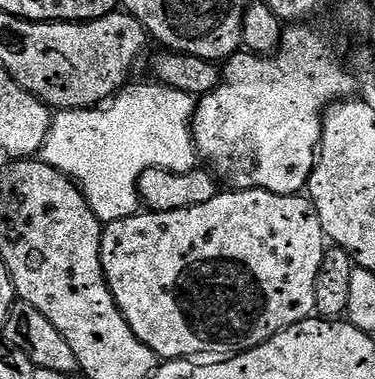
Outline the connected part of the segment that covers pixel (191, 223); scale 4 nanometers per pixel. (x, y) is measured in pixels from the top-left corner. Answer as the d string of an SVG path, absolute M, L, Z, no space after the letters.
M232 190L215 195L209 204L197 204L197 208L181 208L177 212L137 212L128 218L104 225L101 240L101 264L107 287L113 292L113 300L117 308L125 316L129 328L160 360L195 360L198 354L207 356L227 356L232 352L251 350L268 342L285 328L312 317L315 309L315 285L317 272L321 268L321 260L325 249L325 235L321 228L321 220L317 216L317 208L311 203L310 197L298 194L278 194L264 190Z

